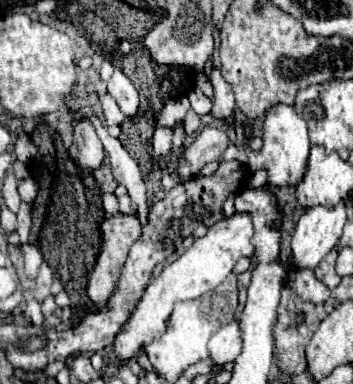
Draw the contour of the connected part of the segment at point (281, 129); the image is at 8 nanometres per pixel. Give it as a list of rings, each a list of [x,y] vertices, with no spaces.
[[[275,104],[263,122],[263,148],[258,152],[248,148],[240,150],[231,145],[219,158],[219,162],[238,160],[250,170],[265,170],[269,174],[271,186],[295,186],[297,180],[305,174],[307,156],[309,156],[309,136],[307,136],[307,124],[301,116],[297,116],[293,106],[287,104]]]

